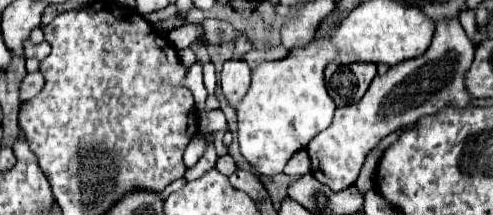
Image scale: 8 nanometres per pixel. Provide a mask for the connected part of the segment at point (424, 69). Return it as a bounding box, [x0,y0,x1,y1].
[308,18,474,192]

